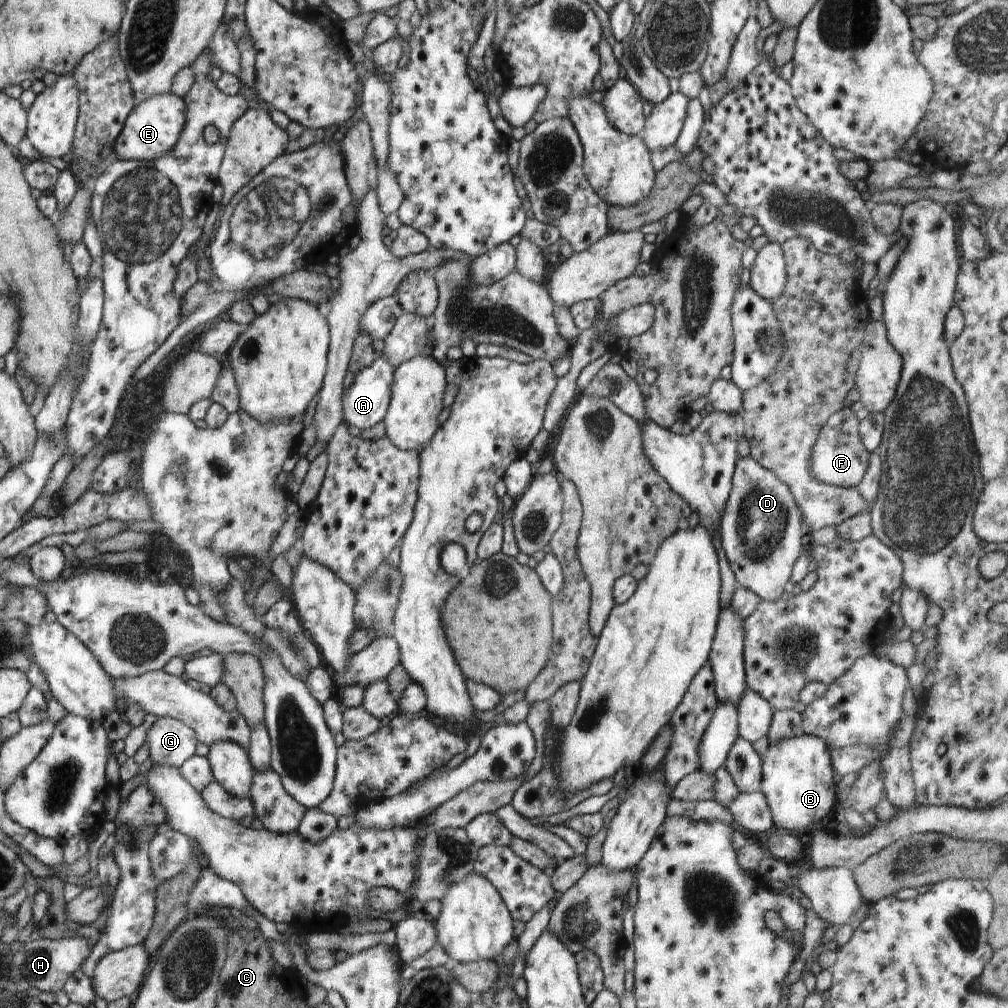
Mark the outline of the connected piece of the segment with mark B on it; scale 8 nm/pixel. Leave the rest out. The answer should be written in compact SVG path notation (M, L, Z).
M805 733L796 736L796 738L784 738L784 740L769 746L768 752L761 758L761 792L766 798L777 831L781 828L784 830L806 830L813 823L828 816L836 802L840 801L837 792L841 791L833 780L834 770L831 764L830 749L820 738Z

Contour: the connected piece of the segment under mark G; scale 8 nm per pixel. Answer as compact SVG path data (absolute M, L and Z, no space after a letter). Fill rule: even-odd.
M160 717L148 730L146 744L153 764L170 764L174 768L181 768L188 758L195 756L198 738L188 724L174 718Z

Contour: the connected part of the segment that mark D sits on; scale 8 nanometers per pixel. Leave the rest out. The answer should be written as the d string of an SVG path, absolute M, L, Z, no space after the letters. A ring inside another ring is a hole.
M750 456L740 457L736 462L731 492L719 523L720 542L724 554L728 557L730 568L736 575L737 585L754 592L764 602L778 601L778 598L781 598L791 587L790 576L794 564L798 561L804 542L808 538L806 530L802 512L796 505L788 486L778 480L774 472L763 468Z

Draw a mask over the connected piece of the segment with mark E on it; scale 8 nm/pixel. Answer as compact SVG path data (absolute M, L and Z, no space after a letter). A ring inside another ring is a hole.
M171 93L158 94L138 104L126 118L125 128L113 150L121 160L154 161L173 150L178 144L186 124L184 98Z

